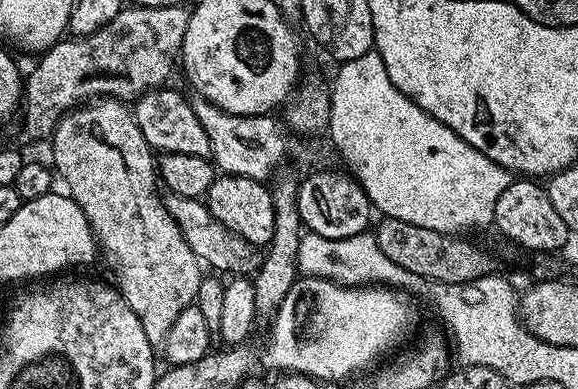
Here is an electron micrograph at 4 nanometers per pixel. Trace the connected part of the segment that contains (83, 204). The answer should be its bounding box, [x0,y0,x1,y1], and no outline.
[52,99,204,345]

